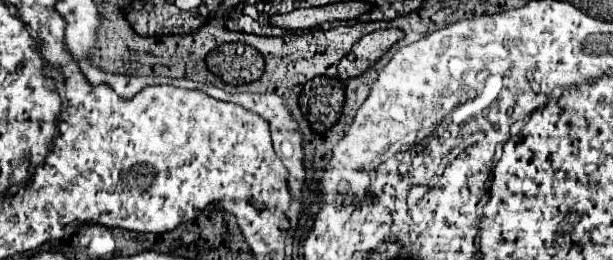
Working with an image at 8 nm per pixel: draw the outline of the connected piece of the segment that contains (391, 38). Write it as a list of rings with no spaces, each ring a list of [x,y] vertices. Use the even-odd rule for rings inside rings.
[[[382,29],[364,35],[350,53],[338,63],[338,79],[350,79],[362,75],[368,67],[372,67],[394,43],[404,37],[400,29]]]

